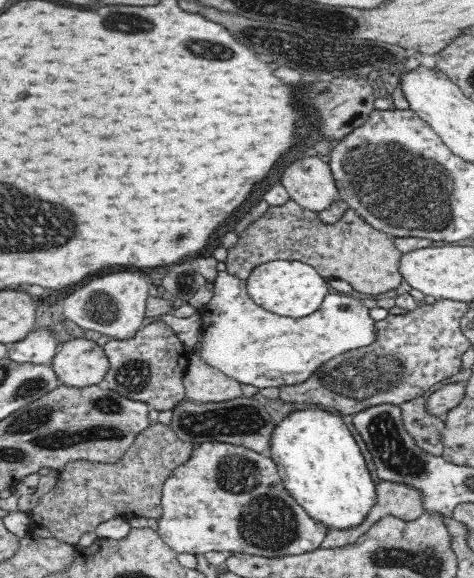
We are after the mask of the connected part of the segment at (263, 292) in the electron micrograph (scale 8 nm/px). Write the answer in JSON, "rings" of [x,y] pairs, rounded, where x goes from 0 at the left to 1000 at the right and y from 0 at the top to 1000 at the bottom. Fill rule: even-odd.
{"rings":[[[576,450],[538,462],[519,483],[521,503],[534,521],[584,545],[639,550],[675,533],[692,509],[694,490],[665,462],[635,450]]]}

